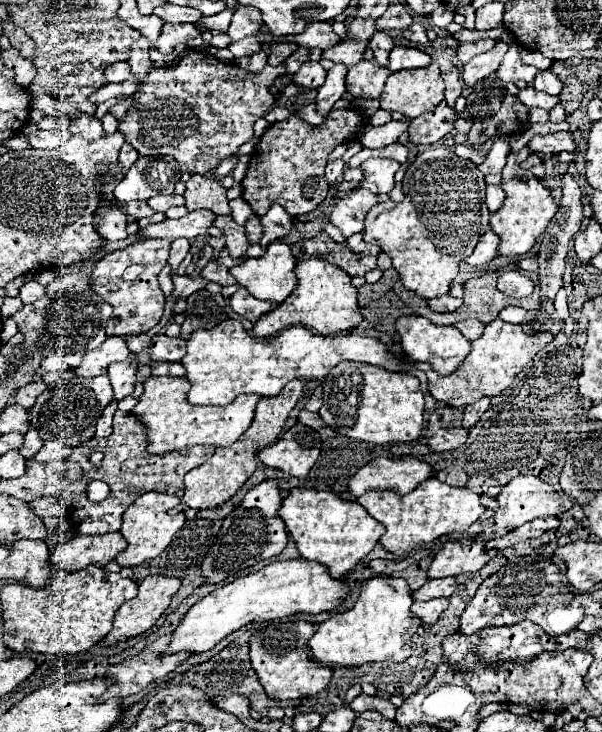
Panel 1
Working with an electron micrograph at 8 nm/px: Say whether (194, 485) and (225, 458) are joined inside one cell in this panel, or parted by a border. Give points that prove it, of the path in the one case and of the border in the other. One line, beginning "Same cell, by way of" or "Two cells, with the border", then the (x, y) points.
Same cell, by way of (211, 474)

